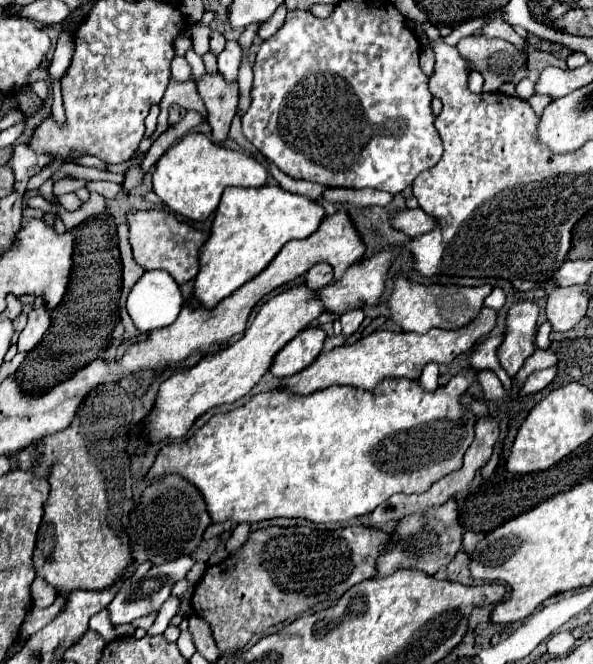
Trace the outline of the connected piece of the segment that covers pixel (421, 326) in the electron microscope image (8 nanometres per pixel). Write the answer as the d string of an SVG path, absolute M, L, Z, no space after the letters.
M402 276L394 280L394 292L388 302L392 308L392 318L396 324L402 326L406 332L424 334L430 328L446 328L446 330L458 330L468 326L472 320L478 318L480 310L484 308L486 296L492 292L492 286L484 284L478 288L464 288L458 290L456 286L440 286L440 284L416 284Z

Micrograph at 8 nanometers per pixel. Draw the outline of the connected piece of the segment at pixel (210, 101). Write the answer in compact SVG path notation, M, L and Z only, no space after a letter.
M205 74L200 80L196 80L196 84L198 94L206 104L206 118L212 128L212 136L218 142L228 140L230 122L238 106L238 84L226 82L220 74Z

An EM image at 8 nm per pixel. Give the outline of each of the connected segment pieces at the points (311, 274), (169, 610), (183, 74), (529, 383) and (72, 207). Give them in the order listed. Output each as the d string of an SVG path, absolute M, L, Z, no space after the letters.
M316 264L306 272L306 286L314 286L314 290L326 286L328 282L334 280L334 272L330 264Z
M170 596L168 602L164 602L164 606L160 608L160 634L166 630L166 626L170 624L172 616L176 614L176 610L178 610L178 602L180 602L180 600L176 600L174 596Z
M174 58L172 62L172 76L176 80L188 80L192 76L192 70L190 70L190 64L186 62L186 58Z
M556 366L541 370L540 372L534 372L531 374L520 390L520 396L528 396L528 394L534 394L543 390L550 384L557 374Z
M68 193L60 196L59 201L61 206L70 212L78 210L78 208L80 208L80 204L82 204L82 200L80 200L75 193Z

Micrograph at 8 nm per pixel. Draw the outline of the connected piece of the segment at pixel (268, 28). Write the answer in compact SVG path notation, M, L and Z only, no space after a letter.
M280 6L280 8L277 8L277 11L269 18L269 20L266 20L262 26L260 26L260 30L258 30L258 36L262 38L262 40L268 40L282 24L284 24L284 18L286 18L286 6Z

